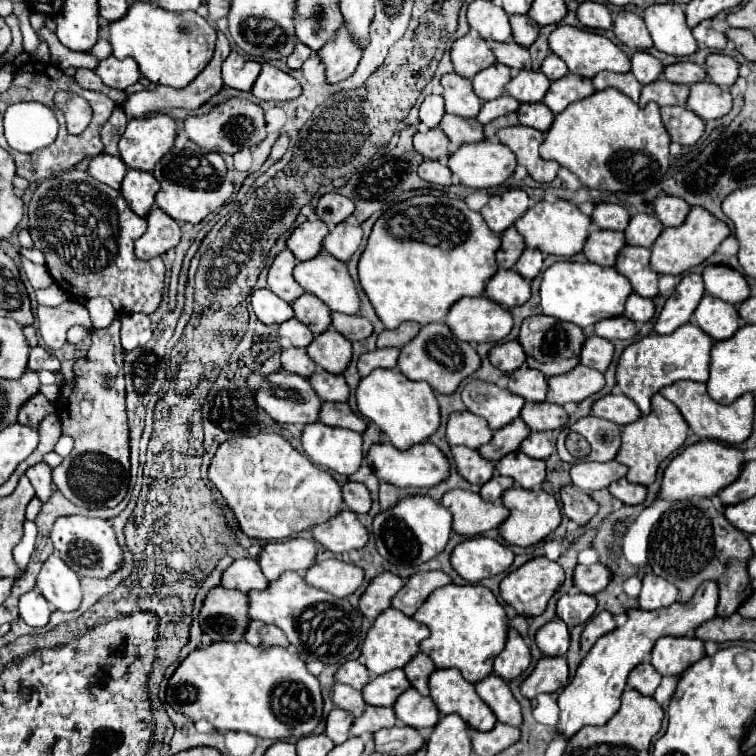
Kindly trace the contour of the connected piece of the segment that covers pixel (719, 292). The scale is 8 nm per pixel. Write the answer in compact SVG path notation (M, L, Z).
M708 265L702 273L704 283L706 283L706 293L728 301L732 305L746 301L750 297L750 285L746 277L726 265Z

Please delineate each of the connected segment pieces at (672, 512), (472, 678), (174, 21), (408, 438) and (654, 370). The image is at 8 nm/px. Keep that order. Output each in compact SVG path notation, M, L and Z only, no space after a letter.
M692 497L678 501L668 509L660 521L652 527L650 545L648 545L648 565L660 577L666 577L672 585L680 589L680 601L688 603L696 589L704 581L718 583L718 617L732 615L754 591L748 577L748 559L752 557L752 547L746 533L738 531L724 513L718 511L710 499Z
M446 585L436 589L414 615L418 623L430 629L430 637L422 641L420 651L426 653L438 669L458 669L466 681L480 683L492 675L492 663L506 647L508 619L504 607L490 589L480 585Z
M150 3L130 5L126 17L110 23L108 31L114 57L132 57L148 81L174 89L184 89L198 73L202 73L210 63L216 45L216 29L198 13L170 13Z
M376 369L364 377L356 389L356 401L360 413L376 423L400 451L430 439L430 435L434 435L440 427L440 407L432 387L426 381L410 381L394 369Z
M686 323L680 329L676 329L670 335L658 335L652 333L630 347L624 349L618 369L616 369L616 379L618 387L626 397L630 397L642 411L642 415L650 413L650 399L654 393L658 393L662 387L688 379L688 381L708 381L708 365L710 365L710 349L712 349L712 339L708 333L704 333L698 325Z

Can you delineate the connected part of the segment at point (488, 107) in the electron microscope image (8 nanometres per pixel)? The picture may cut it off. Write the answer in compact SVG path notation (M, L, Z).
M502 95L502 97L494 99L494 101L486 101L486 103L482 105L482 111L478 113L476 119L478 119L482 125L486 125L486 123L490 123L490 121L494 121L494 119L506 115L506 113L514 113L514 111L518 109L518 105L520 105L520 103L514 101L512 97Z

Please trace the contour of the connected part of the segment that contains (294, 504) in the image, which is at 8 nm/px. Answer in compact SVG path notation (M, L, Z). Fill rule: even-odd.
M260 433L256 437L232 437L224 441L210 463L208 475L238 519L240 529L248 537L264 541L280 541L294 533L310 531L314 525L336 517L344 505L340 483L326 469L314 465L306 455L298 453L284 437L274 433Z

